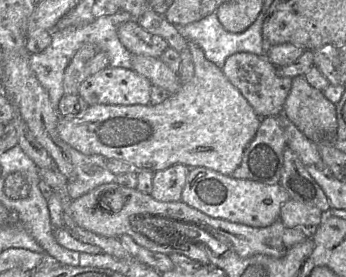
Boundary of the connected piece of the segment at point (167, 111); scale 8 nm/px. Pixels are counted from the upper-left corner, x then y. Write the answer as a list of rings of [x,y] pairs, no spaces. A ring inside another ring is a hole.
[[[188,42],[194,63],[193,78],[157,105],[96,104],[77,114],[60,117],[60,138],[85,155],[99,154],[153,172],[173,165],[205,167],[231,175],[256,135],[261,117],[221,68],[206,59],[197,44]]]

